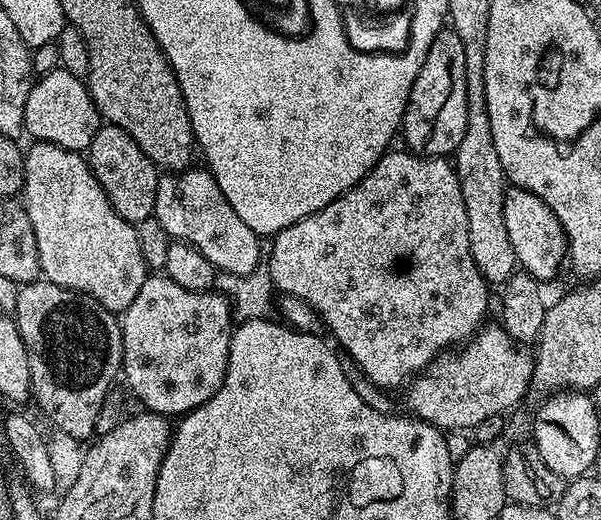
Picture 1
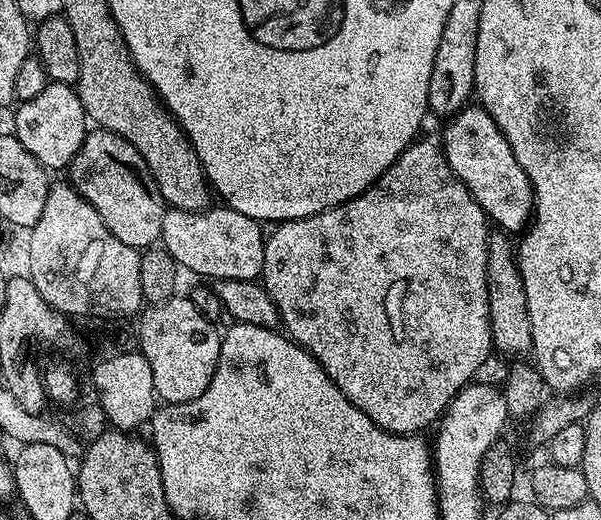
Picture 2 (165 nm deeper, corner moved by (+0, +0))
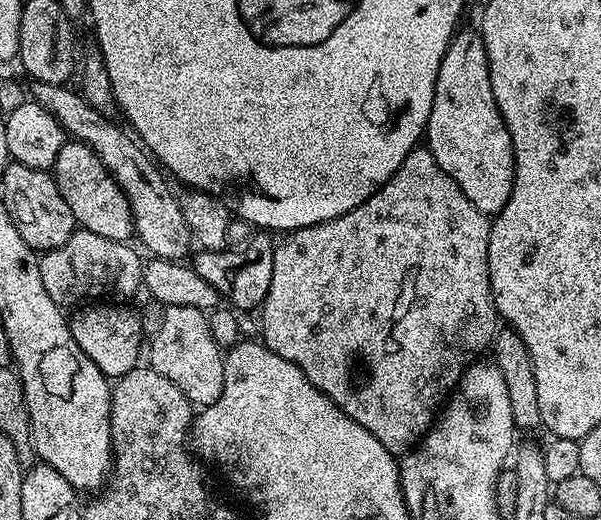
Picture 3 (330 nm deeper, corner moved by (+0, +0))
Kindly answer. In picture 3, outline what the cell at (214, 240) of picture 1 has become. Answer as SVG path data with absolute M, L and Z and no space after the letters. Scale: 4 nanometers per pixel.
M264 230L257 231L257 236L249 238L245 244L223 248L221 252L197 251L194 267L214 290L220 293L221 297L233 309L240 308L259 309L263 305L266 294L270 290L270 277L274 274L274 240L271 240L269 233Z

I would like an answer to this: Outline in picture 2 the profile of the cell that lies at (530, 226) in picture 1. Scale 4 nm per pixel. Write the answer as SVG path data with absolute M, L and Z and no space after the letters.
M465 106L447 121L442 147L450 170L470 190L470 194L482 206L485 216L497 229L505 233L520 234L527 229L534 211L532 183L518 166L510 142L498 130L494 118L479 106Z

